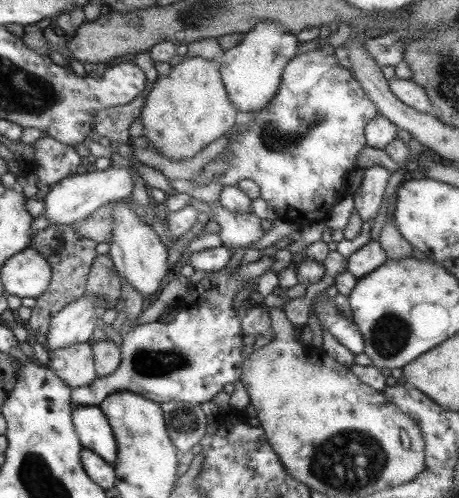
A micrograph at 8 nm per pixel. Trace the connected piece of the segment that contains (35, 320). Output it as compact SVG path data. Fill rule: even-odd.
M77 223L72 225L57 224L52 229L39 230L37 234L33 235L29 247L36 250L51 267L49 286L45 292L36 297L35 306L31 308L31 315L27 322L33 334L47 334L49 322L55 313L84 294L86 278L89 275L93 258L98 255L95 250L96 244L95 241L91 241L87 237L79 237Z

